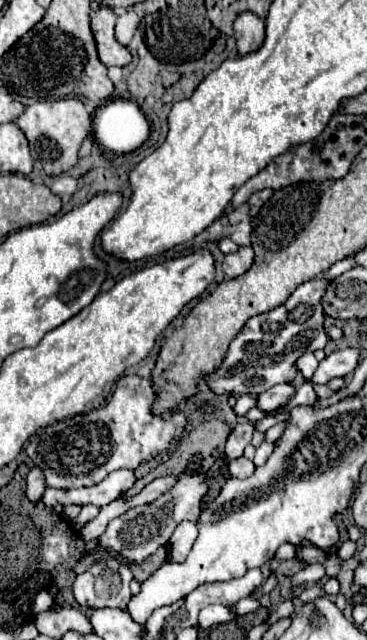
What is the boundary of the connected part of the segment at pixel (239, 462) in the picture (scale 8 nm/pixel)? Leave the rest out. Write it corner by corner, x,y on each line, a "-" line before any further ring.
244,456
232,460
228,468
230,468
230,476
232,476
232,478
240,478
240,480
242,480
242,478
248,478
248,476
256,470
254,464
252,464
250,460
246,460

